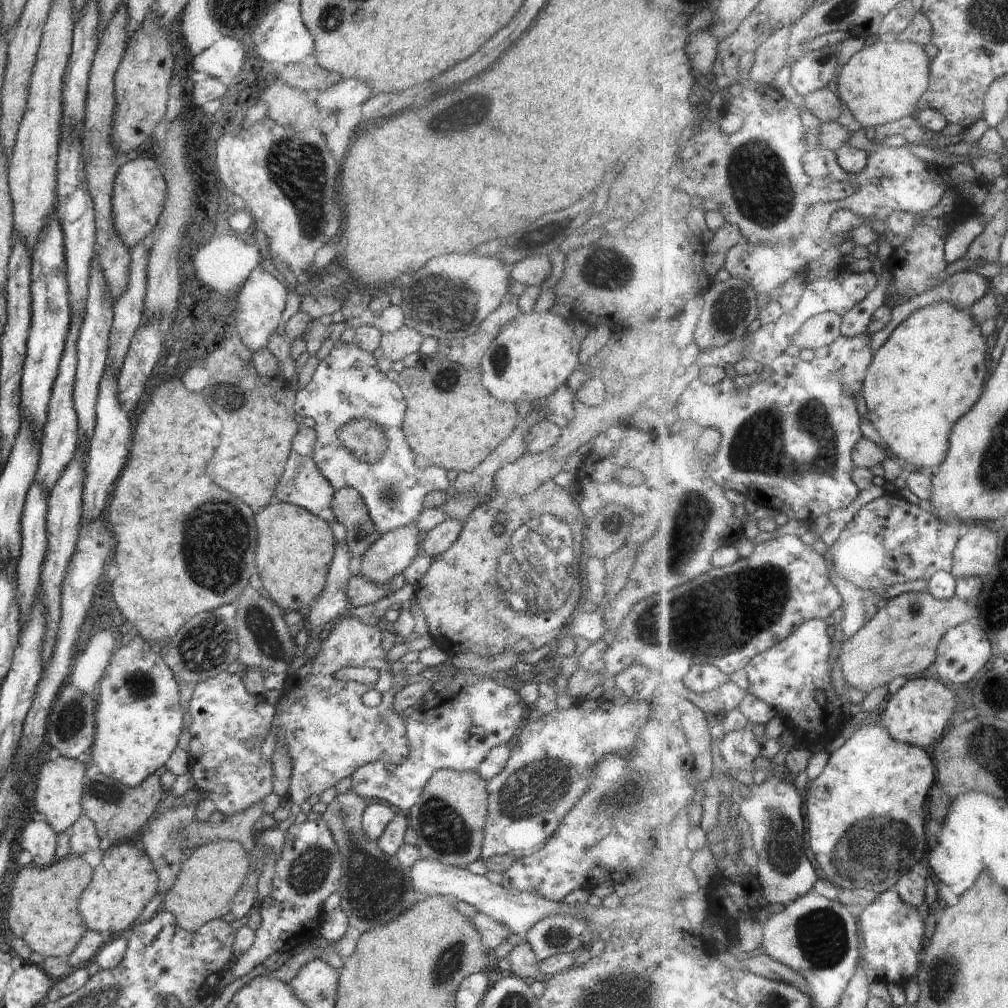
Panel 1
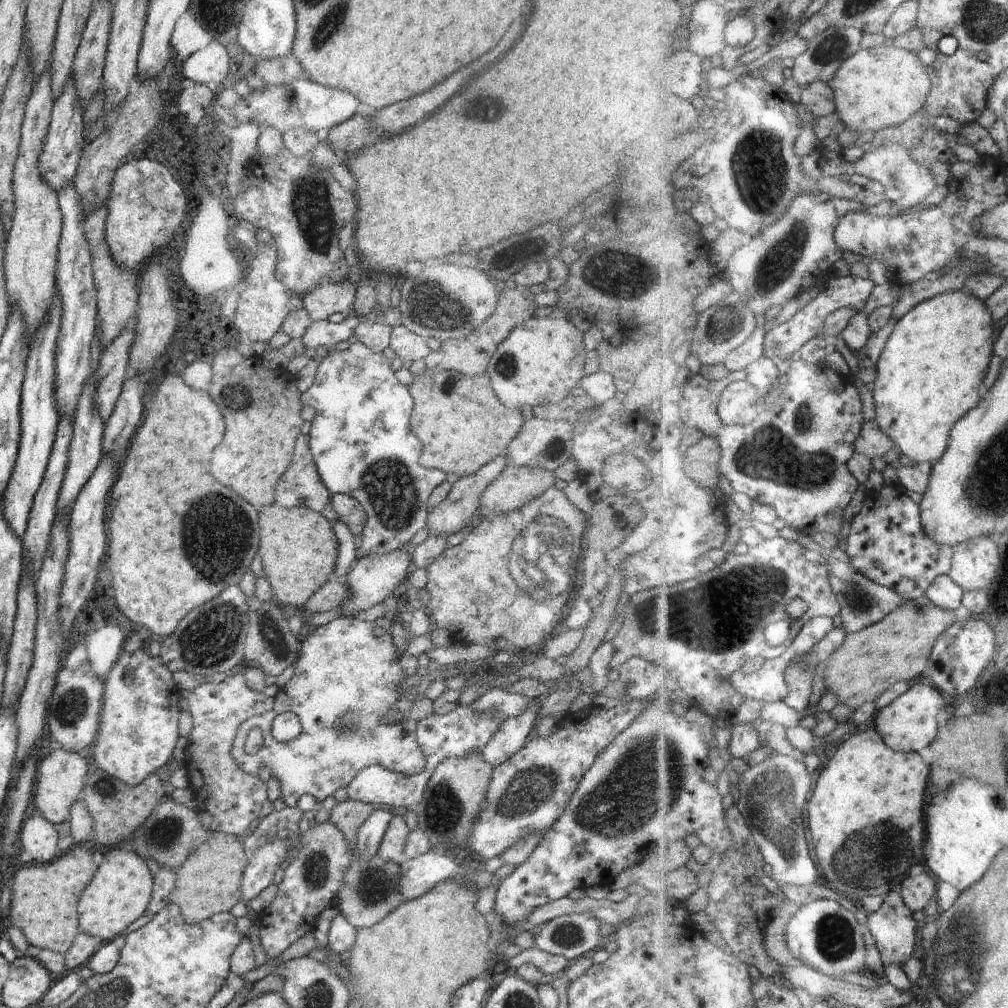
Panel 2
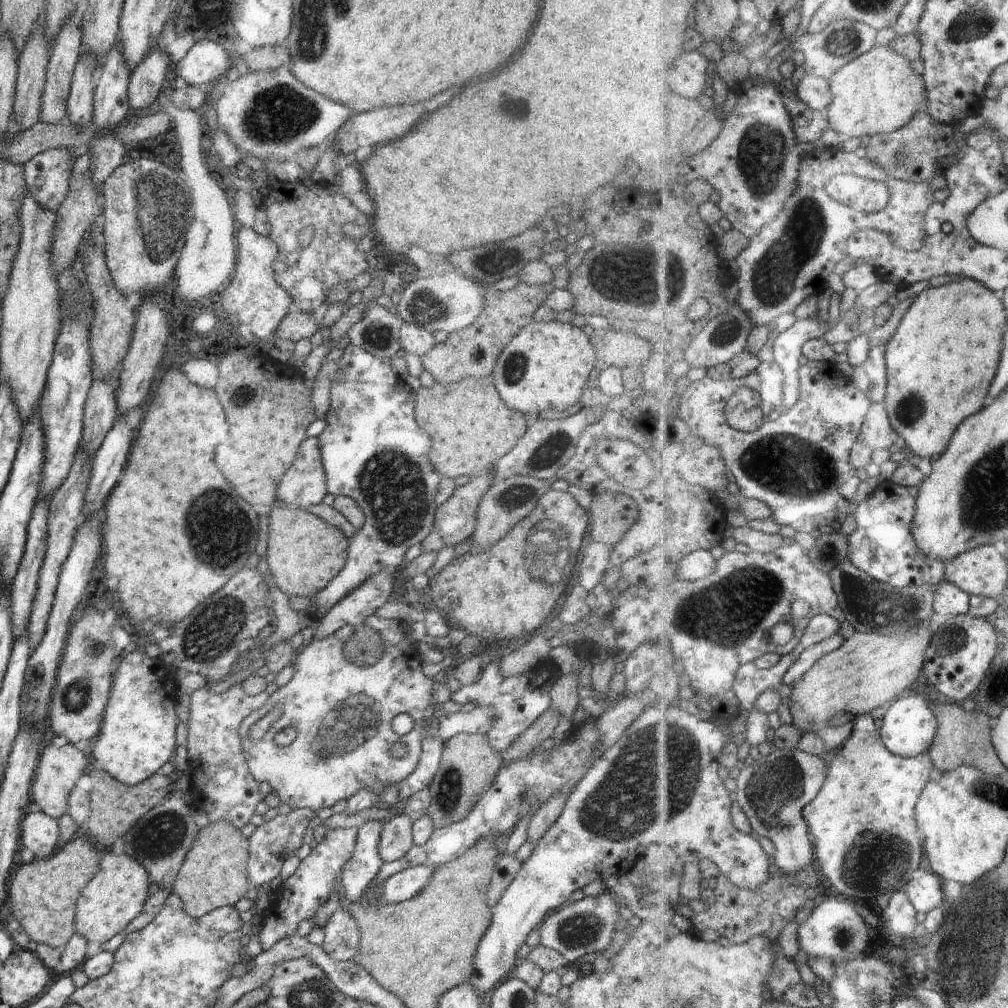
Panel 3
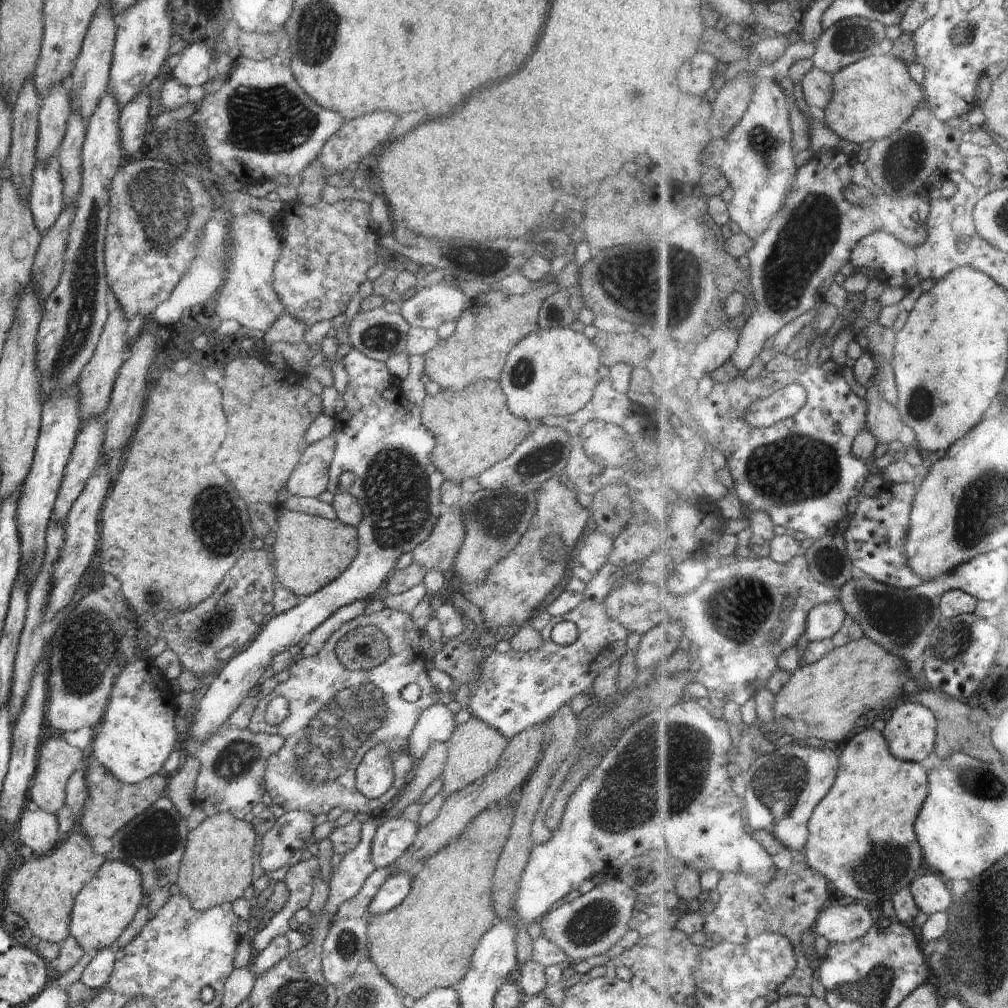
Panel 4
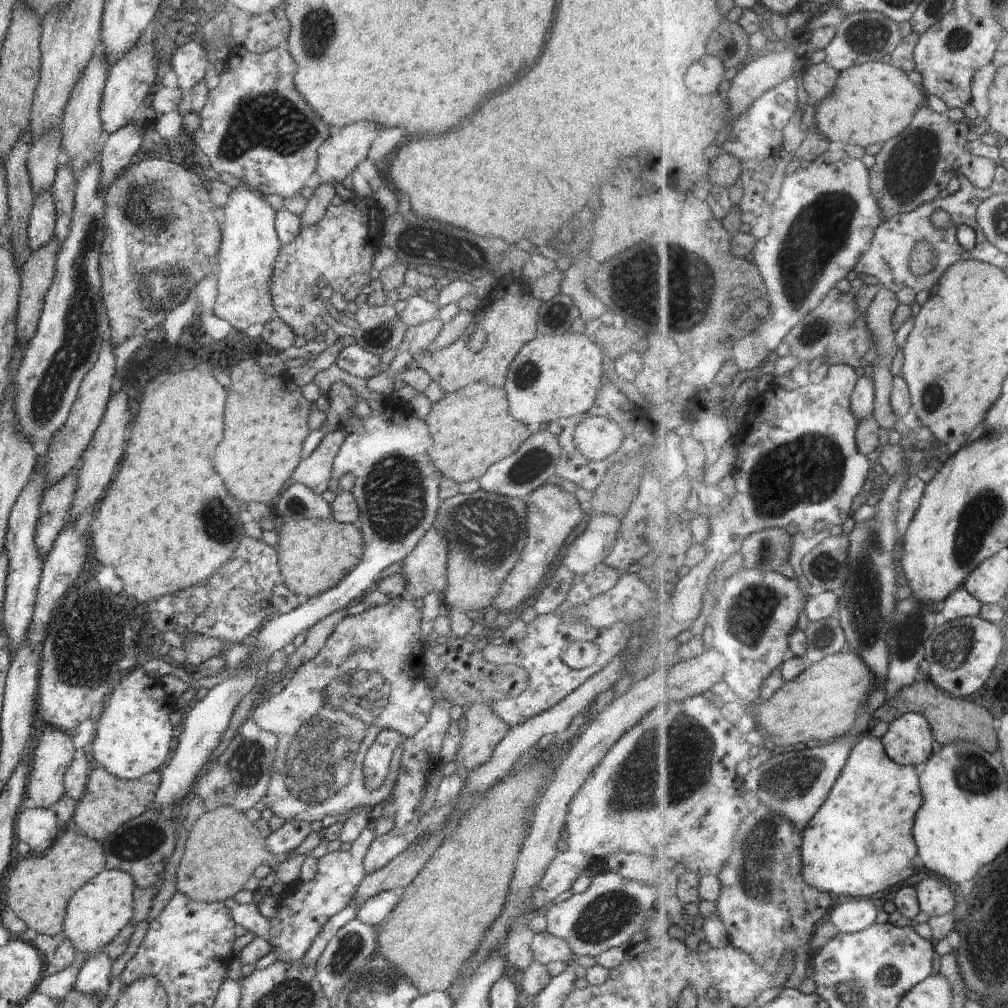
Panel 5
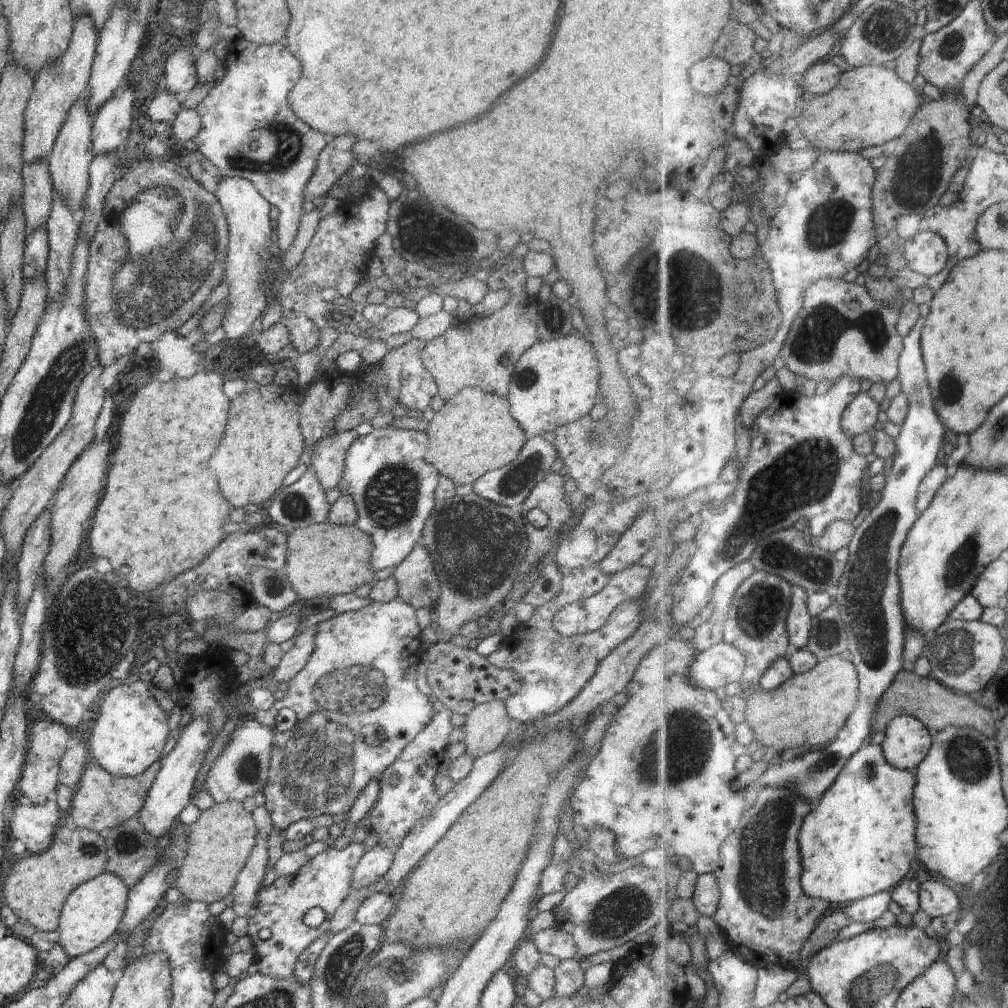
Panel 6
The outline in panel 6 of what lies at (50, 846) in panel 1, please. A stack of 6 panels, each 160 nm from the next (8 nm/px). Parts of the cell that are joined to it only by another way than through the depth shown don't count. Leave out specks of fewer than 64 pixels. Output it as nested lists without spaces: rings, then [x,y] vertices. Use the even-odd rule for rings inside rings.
[[[53,798],[39,805],[27,806],[18,803],[7,812],[7,818],[10,819],[10,832],[15,839],[24,844],[29,854],[38,854],[48,850],[52,844],[54,829],[63,823],[63,816],[62,810]]]

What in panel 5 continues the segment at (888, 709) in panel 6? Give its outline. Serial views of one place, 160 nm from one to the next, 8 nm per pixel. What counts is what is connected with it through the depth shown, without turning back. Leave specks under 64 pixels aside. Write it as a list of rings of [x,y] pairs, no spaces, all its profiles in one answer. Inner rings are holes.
[[[930,678],[917,680],[914,684],[903,688],[898,696],[895,696],[884,705],[880,710],[878,718],[882,722],[889,724],[904,716],[908,711],[914,713],[922,713],[933,726],[935,738],[944,746],[944,744],[952,744],[956,741],[972,741],[980,742],[983,746],[992,752],[996,752],[1000,748],[1000,738],[998,738],[998,730],[994,726],[994,716],[988,708],[978,706],[974,700],[966,700],[966,698],[954,698],[952,694],[941,689]]]

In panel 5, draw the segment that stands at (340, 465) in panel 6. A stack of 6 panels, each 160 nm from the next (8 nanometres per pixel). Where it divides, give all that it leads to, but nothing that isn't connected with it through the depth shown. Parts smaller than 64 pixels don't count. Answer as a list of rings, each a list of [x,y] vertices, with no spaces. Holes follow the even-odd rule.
[[[340,430],[327,432],[316,450],[308,458],[302,459],[296,467],[292,476],[295,482],[305,484],[319,495],[329,490],[333,460],[344,444],[344,439],[345,434]]]

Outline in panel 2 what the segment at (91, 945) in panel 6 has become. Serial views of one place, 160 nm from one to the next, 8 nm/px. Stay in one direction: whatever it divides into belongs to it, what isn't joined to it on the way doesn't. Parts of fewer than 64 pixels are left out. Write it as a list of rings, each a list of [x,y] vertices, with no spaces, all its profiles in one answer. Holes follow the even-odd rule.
[[[113,847],[103,854],[102,863],[77,904],[81,932],[101,938],[104,943],[121,941],[124,929],[147,911],[153,893],[153,870],[153,866],[134,850]]]

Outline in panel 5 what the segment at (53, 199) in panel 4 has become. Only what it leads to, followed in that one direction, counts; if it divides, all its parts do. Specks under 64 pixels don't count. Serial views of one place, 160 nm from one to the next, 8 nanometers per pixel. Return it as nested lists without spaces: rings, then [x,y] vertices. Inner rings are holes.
[[[50,191],[36,196],[29,218],[28,240],[32,252],[40,250],[54,238],[56,226],[56,209]]]

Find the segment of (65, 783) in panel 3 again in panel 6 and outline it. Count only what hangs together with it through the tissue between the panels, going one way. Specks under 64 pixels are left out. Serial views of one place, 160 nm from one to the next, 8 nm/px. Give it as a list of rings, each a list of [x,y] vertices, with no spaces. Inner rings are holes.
[[[42,720],[32,728],[32,734],[27,736],[27,751],[19,778],[22,795],[28,796],[33,805],[39,805],[54,795],[58,786],[58,773],[62,755],[71,745],[72,738],[69,729],[53,720]]]

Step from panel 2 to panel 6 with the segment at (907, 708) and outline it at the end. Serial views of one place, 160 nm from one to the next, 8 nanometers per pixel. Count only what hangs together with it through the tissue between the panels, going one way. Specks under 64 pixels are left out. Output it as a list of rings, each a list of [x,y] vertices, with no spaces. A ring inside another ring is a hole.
[[[900,715],[889,724],[882,745],[884,754],[895,767],[916,772],[927,760],[934,738],[919,718]]]

